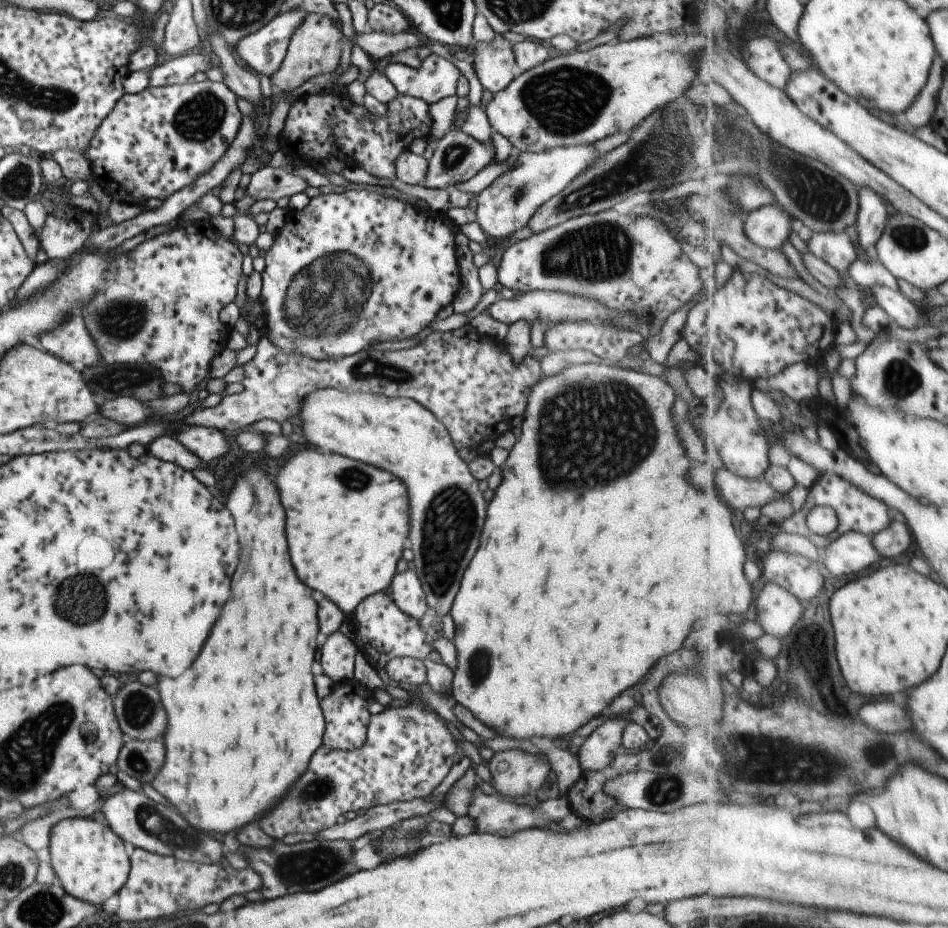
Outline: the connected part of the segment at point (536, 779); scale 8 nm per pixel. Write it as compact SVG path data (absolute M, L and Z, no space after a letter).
M515 748L494 752L489 761L491 786L507 796L533 795L550 771L550 764L543 754L527 754Z

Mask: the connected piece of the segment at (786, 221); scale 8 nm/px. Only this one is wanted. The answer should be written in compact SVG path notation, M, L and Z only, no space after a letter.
M768 204L749 213L744 230L757 247L781 248L799 225L800 221L791 211Z

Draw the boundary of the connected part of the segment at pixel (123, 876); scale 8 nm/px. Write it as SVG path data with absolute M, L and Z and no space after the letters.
M91 817L64 818L50 828L47 855L62 889L79 900L99 905L125 884L130 869L128 847L108 827Z

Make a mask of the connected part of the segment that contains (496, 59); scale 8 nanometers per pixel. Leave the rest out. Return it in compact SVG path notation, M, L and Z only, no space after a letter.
M496 35L490 44L474 43L471 66L485 95L482 103L487 104L491 96L503 90L518 72L515 70L512 45L501 40L500 36Z

